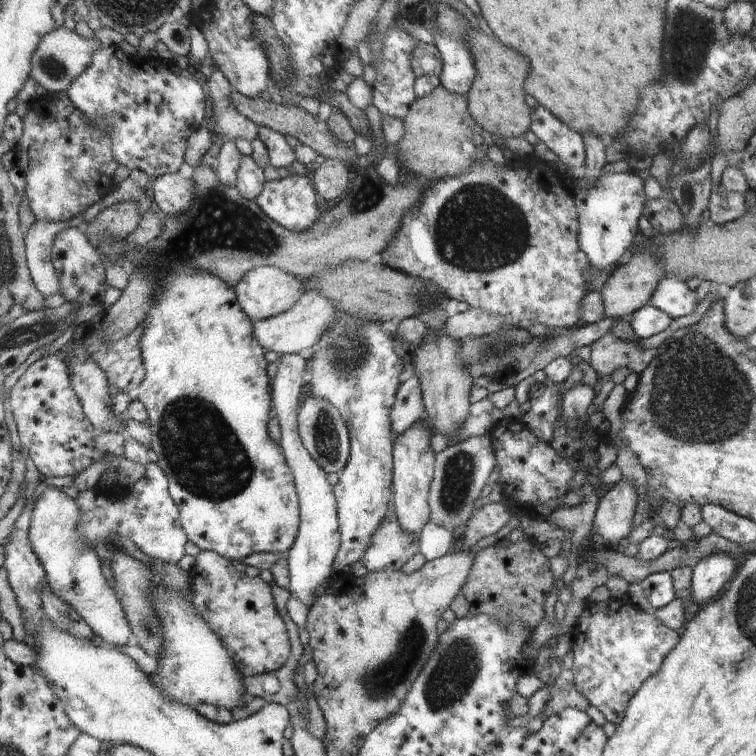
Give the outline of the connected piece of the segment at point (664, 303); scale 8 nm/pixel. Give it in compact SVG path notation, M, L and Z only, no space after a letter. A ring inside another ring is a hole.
M674 276L663 277L652 292L651 305L666 311L673 319L688 316L696 308L696 291L690 290L683 280Z

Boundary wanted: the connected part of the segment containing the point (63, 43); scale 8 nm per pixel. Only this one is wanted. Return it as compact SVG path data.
M66 26L57 28L55 31L46 35L40 48L36 50L33 62L32 77L38 84L44 86L48 93L68 93L72 88L72 83L90 68L96 50L102 48L102 44L96 37L88 40L80 36L75 29L70 30Z

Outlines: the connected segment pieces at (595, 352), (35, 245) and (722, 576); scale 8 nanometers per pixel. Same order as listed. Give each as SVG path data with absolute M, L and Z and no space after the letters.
M610 332L591 344L590 365L599 376L612 376L620 368L640 374L652 362L655 350L641 346L642 339L620 340Z
M78 214L72 220L65 220L64 222L37 220L25 232L31 272L36 286L45 296L54 296L62 290L60 276L58 276L56 265L52 260L56 237L62 230L82 227L83 222L82 214Z
M714 552L698 560L692 571L691 599L704 606L704 602L714 600L724 584L734 576L736 556Z

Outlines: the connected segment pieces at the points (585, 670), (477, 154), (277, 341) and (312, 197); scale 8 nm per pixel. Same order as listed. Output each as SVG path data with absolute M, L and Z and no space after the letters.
M610 598L601 603L589 603L584 607L581 616L577 618L572 631L571 650L574 653L574 675L576 690L598 708L608 722L618 726L624 718L628 701L638 692L642 683L659 672L666 654L678 644L678 634L675 629L662 624L656 616L630 602L626 598Z
M441 84L430 95L424 98L416 97L403 121L404 138L398 142L400 152L397 159L401 160L411 172L430 182L468 172L478 160L482 160L482 156L487 156L488 148L495 143L495 138L488 137L487 130L478 125L468 113L467 96L452 94Z
M306 290L300 302L294 304L288 312L274 318L252 321L252 325L255 326L255 338L264 348L273 350L278 355L298 355L304 348L313 348L324 332L332 326L332 322L337 322L338 311L332 300L328 300L318 290Z
M306 174L266 181L255 201L273 221L292 232L308 230L320 219L316 192Z

